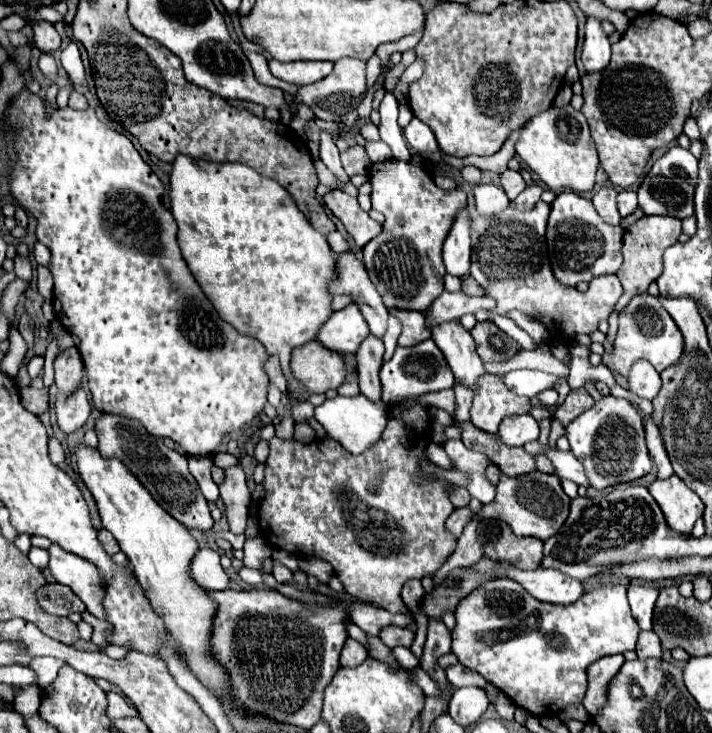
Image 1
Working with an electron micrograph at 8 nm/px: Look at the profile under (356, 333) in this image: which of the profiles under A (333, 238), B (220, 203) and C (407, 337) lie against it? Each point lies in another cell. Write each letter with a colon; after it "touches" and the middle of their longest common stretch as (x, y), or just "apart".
A: apart
B: touches (322, 324)
C: apart

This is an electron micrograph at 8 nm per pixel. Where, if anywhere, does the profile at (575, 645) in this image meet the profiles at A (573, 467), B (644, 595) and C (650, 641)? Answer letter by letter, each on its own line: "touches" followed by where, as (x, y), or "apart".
A: apart
B: touches (630, 610)
C: touches (637, 639)

